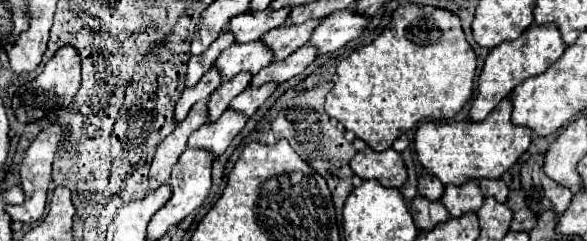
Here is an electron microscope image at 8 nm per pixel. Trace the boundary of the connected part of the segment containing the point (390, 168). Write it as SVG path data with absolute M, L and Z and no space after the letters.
M370 149L364 153L360 151L350 161L350 167L358 177L378 179L386 187L400 187L408 177L404 159L394 149L386 149L382 153L374 153Z

